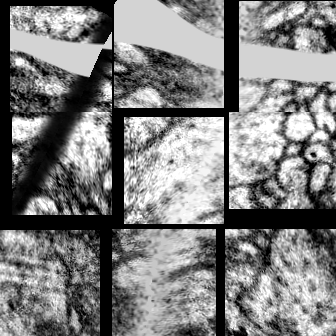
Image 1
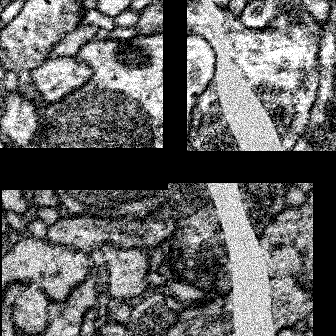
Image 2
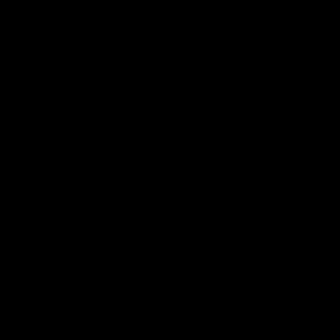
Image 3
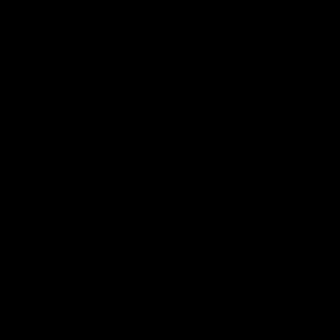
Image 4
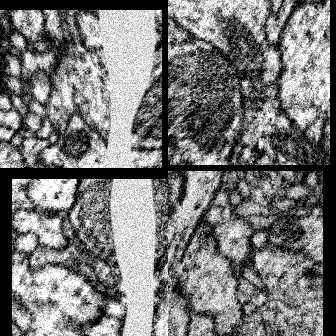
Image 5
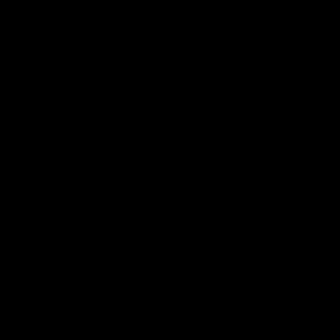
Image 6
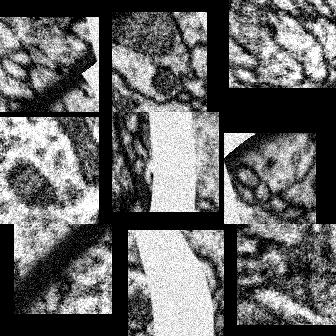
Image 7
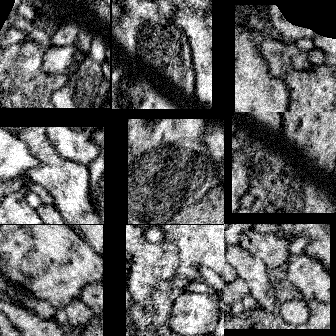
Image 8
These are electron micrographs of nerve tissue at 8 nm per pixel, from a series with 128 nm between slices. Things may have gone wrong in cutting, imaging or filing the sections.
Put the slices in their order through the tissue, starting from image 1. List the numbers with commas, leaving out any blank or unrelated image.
1, 2, 5, 8, 7

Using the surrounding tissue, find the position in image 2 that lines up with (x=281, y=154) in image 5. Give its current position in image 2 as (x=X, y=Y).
(x=192, y=264)

